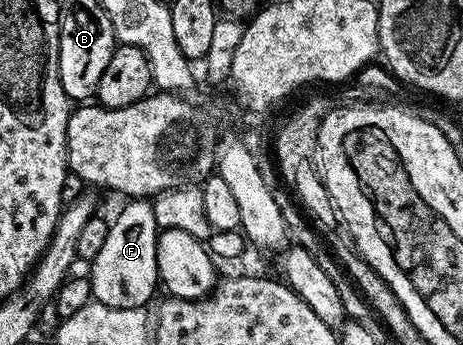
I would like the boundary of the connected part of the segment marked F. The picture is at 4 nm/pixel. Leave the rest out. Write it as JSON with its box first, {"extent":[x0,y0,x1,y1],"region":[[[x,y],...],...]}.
{"extent":[88,198,160,308],"region":[[[134,198],[118,212],[118,217],[113,217],[108,238],[100,254],[89,265],[88,279],[93,299],[104,306],[113,308],[146,308],[149,300],[154,296],[154,287],[159,287],[158,263],[156,262],[156,246],[158,245],[158,233],[160,229],[153,214],[153,206],[149,199]]]}

